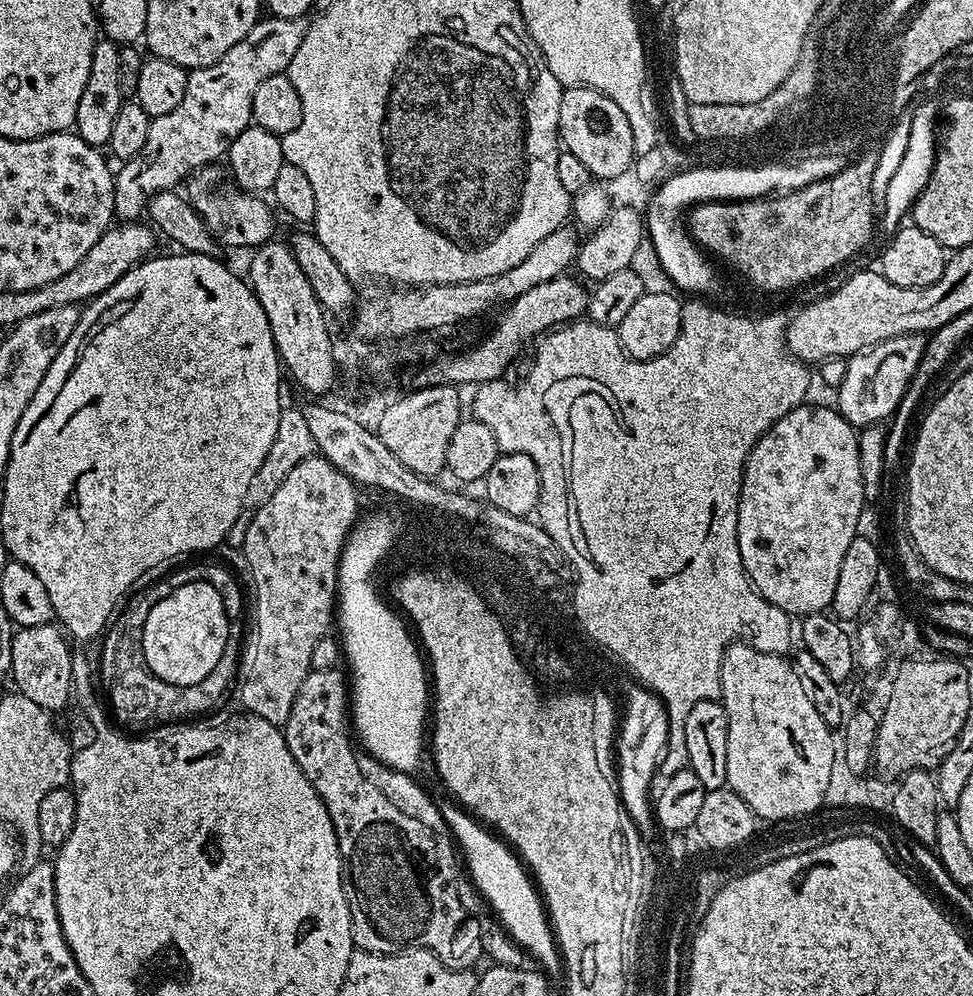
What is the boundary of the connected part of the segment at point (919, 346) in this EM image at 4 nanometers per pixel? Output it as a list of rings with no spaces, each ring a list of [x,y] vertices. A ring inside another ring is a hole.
[[[923,335],[895,336],[847,357],[846,378],[835,389],[835,407],[844,415],[846,422],[859,430],[869,424],[887,421],[902,402],[906,390],[916,373],[918,362],[924,353],[926,340]]]

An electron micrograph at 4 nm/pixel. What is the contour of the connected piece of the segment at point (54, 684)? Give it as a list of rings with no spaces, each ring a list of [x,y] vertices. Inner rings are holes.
[[[55,623],[20,628],[12,638],[12,666],[10,676],[15,691],[21,692],[30,702],[38,702],[50,714],[64,708],[74,696],[72,687],[72,654],[65,633]]]

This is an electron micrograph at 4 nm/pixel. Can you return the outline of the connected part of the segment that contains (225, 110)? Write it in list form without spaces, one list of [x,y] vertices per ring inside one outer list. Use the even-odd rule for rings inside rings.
[[[269,15],[261,18],[248,31],[246,38],[226,50],[218,62],[189,71],[182,102],[174,106],[170,114],[153,119],[150,134],[146,134],[146,146],[142,146],[134,158],[123,161],[121,168],[124,169],[115,173],[114,216],[117,221],[139,221],[147,209],[149,196],[175,189],[199,168],[227,157],[228,148],[238,134],[253,123],[254,90],[258,90],[265,78],[279,72],[287,73],[294,54],[298,54],[298,46],[302,46],[308,26],[309,21],[302,16],[278,18]]]

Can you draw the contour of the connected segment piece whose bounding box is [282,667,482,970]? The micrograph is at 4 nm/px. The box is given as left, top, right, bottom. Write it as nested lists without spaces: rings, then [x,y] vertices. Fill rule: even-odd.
[[[339,667],[331,668],[330,670],[312,670],[306,674],[306,678],[302,682],[302,686],[298,686],[298,694],[294,698],[294,706],[290,706],[290,718],[286,718],[286,722],[282,726],[282,731],[284,737],[286,738],[286,746],[290,746],[290,754],[294,754],[294,762],[298,762],[298,766],[306,774],[306,778],[310,782],[310,786],[314,786],[314,790],[318,794],[318,798],[322,798],[322,802],[326,806],[326,810],[330,814],[330,822],[334,827],[336,827],[336,837],[338,838],[338,850],[340,851],[339,860],[342,862],[342,882],[344,883],[344,893],[346,894],[346,902],[350,906],[350,922],[352,923],[352,943],[355,945],[359,951],[362,952],[402,952],[409,948],[424,948],[427,952],[432,952],[446,965],[448,968],[459,968],[461,970],[471,969],[472,964],[476,964],[479,960],[482,960],[481,953],[476,952],[456,952],[456,935],[460,932],[460,923],[466,919],[466,913],[462,902],[460,901],[460,895],[458,894],[458,882],[456,881],[458,875],[458,869],[456,869],[456,860],[458,864],[458,848],[454,843],[454,837],[451,830],[446,826],[446,822],[442,818],[442,814],[436,808],[435,799],[430,795],[427,796],[418,785],[415,784],[413,777],[407,772],[399,772],[393,768],[388,768],[382,762],[378,762],[373,756],[367,754],[361,755],[358,751],[357,745],[354,743],[353,733],[350,731],[350,688],[346,683],[346,676],[343,671],[340,673],[341,669]]]

